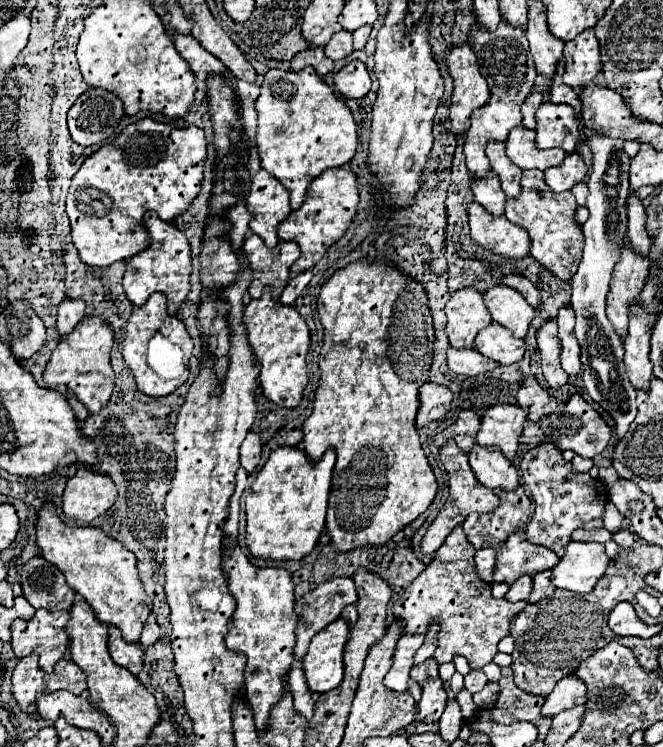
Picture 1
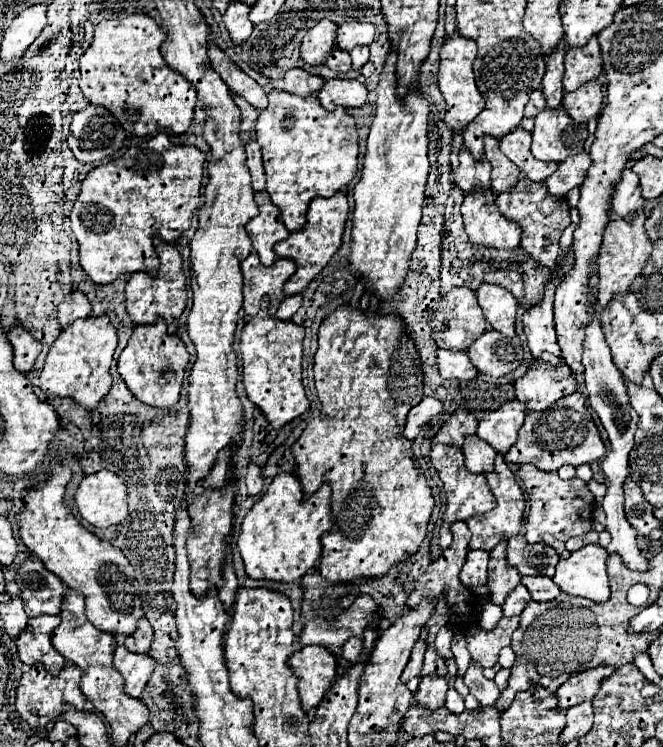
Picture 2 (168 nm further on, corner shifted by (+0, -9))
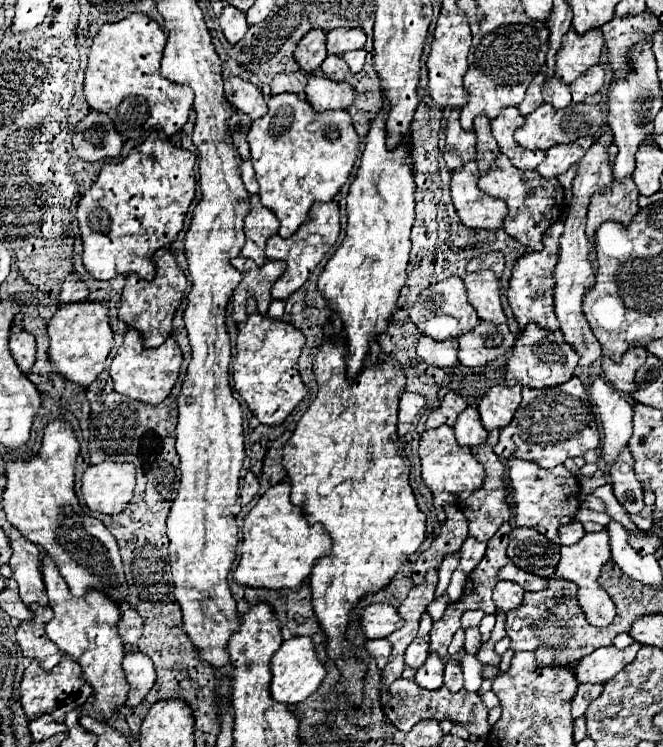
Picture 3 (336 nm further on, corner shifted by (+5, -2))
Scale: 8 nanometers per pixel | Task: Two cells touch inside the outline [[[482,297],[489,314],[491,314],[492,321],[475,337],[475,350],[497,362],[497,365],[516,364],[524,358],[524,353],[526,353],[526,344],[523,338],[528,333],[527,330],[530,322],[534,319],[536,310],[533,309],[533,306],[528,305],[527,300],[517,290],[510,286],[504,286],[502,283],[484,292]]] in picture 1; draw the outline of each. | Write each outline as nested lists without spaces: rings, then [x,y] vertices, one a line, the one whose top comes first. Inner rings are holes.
[[[499,283],[484,292],[482,297],[493,322],[505,326],[515,338],[526,337],[536,310],[528,305],[523,295],[510,286]]]
[[[491,321],[475,337],[474,348],[497,365],[513,365],[524,358],[525,345],[523,339],[515,338],[505,326]]]

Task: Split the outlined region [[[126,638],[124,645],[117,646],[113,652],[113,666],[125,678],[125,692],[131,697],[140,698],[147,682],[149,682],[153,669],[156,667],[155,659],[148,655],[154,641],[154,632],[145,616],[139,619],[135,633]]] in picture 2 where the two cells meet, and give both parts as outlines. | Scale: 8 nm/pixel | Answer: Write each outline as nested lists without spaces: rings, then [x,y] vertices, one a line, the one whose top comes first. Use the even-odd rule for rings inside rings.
[[[145,616],[141,617],[137,623],[137,630],[133,635],[125,639],[125,647],[131,652],[149,654],[151,645],[154,641],[154,632]]]
[[[124,644],[115,648],[113,666],[125,678],[125,692],[131,697],[140,698],[156,667],[156,661],[148,654],[129,651]]]

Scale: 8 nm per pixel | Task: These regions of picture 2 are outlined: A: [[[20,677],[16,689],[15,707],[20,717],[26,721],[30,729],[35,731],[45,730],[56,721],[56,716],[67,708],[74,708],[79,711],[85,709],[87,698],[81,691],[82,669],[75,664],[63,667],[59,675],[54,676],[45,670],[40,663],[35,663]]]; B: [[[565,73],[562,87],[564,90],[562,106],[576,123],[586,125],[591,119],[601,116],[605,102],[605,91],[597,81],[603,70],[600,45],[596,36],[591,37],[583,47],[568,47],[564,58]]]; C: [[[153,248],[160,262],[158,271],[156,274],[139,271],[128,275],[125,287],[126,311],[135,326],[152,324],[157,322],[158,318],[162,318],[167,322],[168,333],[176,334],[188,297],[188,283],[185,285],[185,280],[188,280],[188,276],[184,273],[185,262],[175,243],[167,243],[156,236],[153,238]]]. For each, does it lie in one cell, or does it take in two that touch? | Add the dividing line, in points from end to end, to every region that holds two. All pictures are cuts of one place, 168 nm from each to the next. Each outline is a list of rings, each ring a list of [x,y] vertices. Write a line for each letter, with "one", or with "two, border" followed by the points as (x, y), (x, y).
A: one
B: two, border (596, 80), (593, 79), (572, 91), (564, 92)
C: one

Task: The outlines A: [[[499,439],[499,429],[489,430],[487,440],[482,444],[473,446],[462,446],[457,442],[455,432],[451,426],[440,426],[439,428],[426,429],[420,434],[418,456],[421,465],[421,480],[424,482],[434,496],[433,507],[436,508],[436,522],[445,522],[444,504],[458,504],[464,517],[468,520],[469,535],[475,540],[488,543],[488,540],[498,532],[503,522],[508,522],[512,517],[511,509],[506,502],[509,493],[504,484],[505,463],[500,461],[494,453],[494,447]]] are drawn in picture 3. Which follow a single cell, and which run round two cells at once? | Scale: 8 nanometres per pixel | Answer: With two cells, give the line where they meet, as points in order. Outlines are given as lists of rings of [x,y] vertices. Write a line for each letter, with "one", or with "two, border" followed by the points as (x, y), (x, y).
A: two, border (471, 449), (471, 453), (484, 470), (484, 476), (481, 484), (458, 504)

